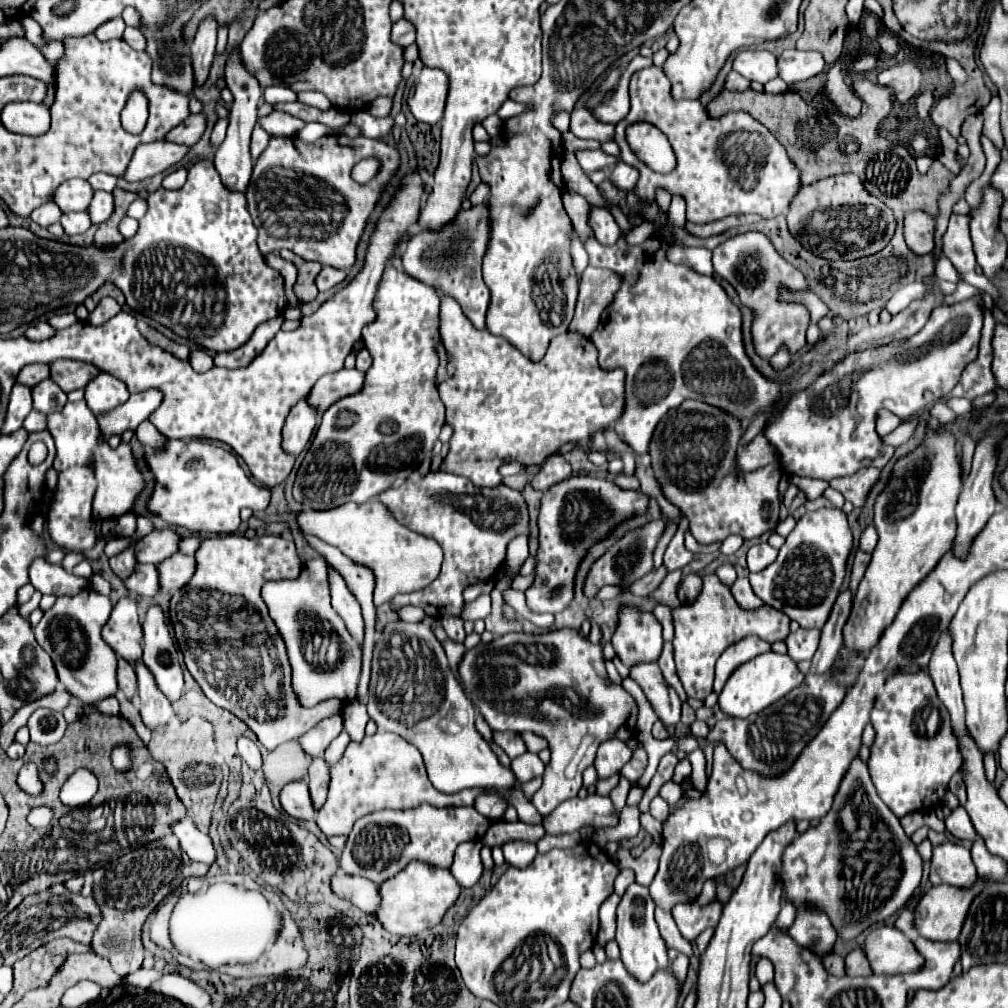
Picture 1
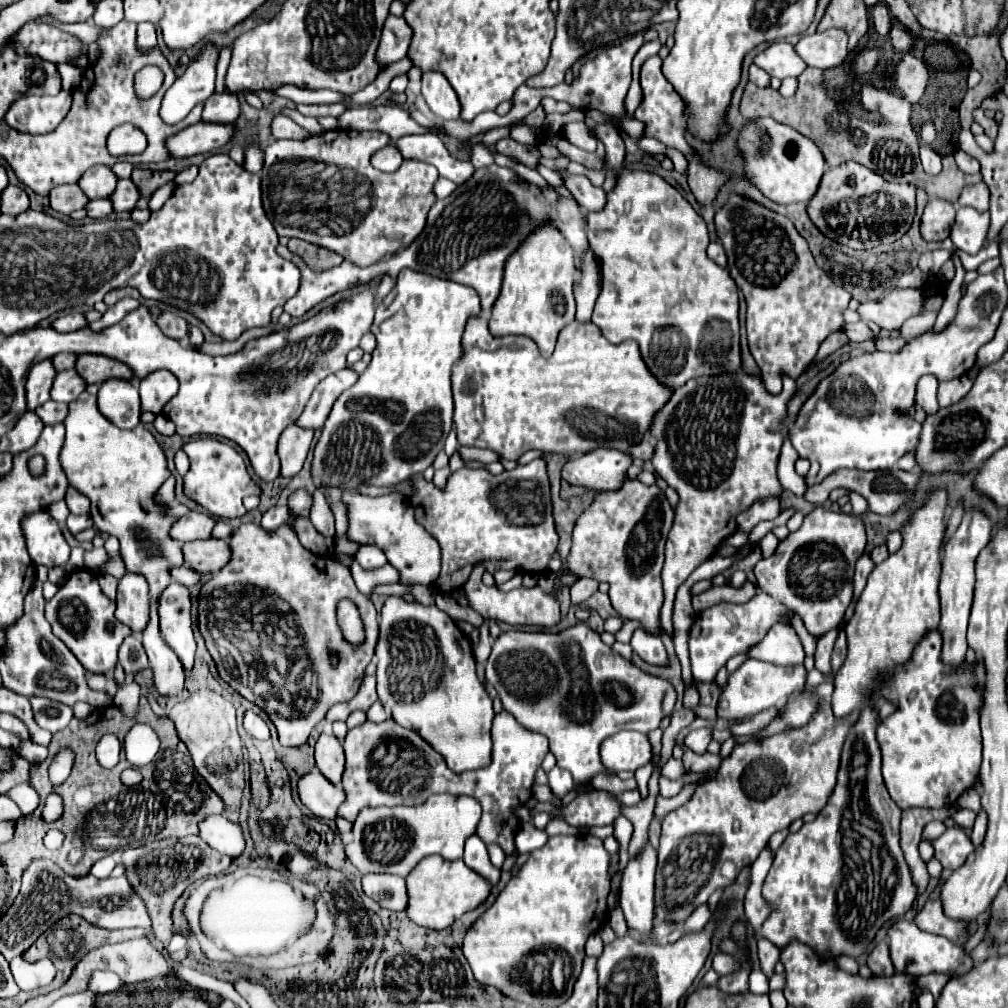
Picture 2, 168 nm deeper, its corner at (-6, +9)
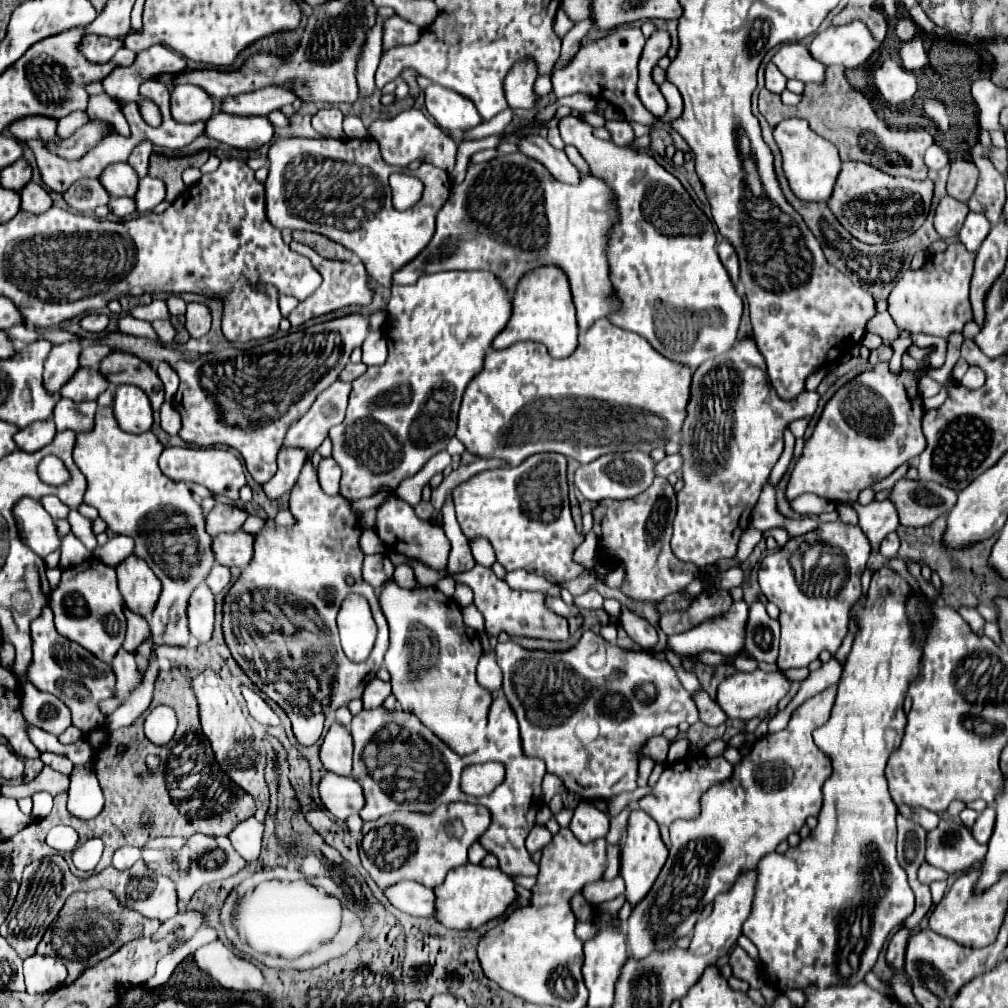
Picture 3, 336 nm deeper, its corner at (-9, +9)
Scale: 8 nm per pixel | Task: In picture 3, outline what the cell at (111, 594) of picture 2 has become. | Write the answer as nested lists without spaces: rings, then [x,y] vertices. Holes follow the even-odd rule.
[[[124,606],[124,614],[126,614],[126,620],[128,620],[128,632],[126,632],[124,648],[130,654],[138,654],[136,648],[144,642],[144,638],[148,634],[148,620],[142,618],[142,616],[132,614],[126,606]]]

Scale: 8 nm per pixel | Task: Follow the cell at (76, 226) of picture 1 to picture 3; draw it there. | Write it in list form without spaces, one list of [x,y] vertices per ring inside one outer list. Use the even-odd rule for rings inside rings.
[[[110,198],[110,210],[114,216],[118,218],[124,218],[124,216],[130,216],[136,212],[136,204],[132,198]]]

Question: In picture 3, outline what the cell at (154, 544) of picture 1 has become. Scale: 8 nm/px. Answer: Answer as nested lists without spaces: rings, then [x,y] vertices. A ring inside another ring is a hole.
[[[218,502],[208,514],[206,514],[206,530],[208,534],[222,534],[222,532],[236,532],[246,520],[246,512],[236,508],[230,502]]]

